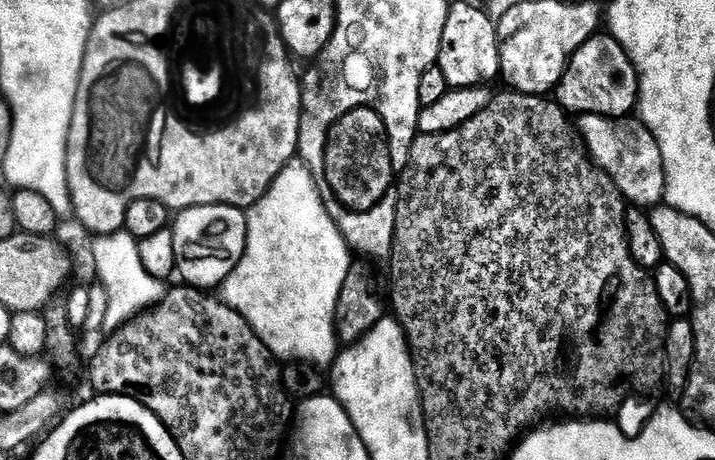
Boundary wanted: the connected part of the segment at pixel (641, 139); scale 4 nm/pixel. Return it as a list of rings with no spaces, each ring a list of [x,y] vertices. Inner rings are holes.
[[[598,114],[580,116],[578,136],[592,163],[612,179],[629,205],[637,204],[640,208],[651,210],[663,201],[666,174],[662,150],[658,150],[654,134],[650,134],[650,130],[639,119]]]

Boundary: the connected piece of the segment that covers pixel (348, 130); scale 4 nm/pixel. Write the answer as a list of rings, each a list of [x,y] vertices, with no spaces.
[[[355,108],[350,110],[328,132],[328,141],[324,147],[322,168],[324,180],[330,191],[336,195],[340,204],[345,204],[352,214],[368,214],[375,204],[384,200],[384,195],[394,188],[394,169],[390,158],[388,131],[382,118],[373,108]]]

